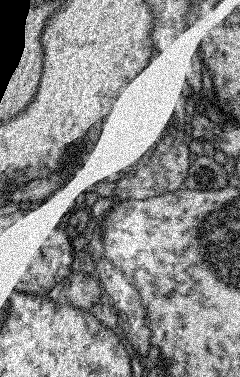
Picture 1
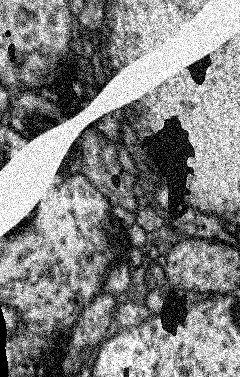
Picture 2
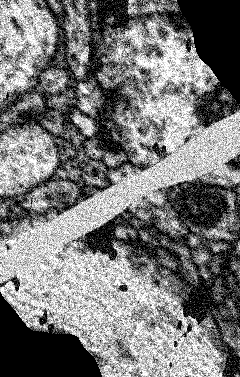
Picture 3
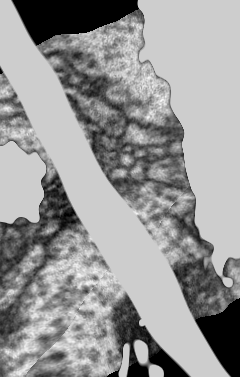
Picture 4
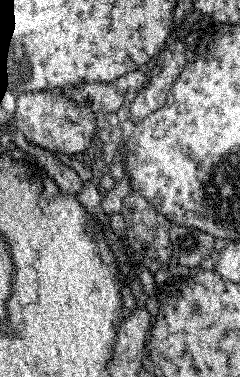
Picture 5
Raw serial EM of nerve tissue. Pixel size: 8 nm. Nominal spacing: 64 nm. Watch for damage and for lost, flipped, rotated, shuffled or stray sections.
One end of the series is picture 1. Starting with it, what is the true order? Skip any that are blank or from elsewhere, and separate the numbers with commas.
1, 5, 4, 2, 3

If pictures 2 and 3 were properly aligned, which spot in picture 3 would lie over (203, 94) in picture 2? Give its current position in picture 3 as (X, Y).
(123, 329)

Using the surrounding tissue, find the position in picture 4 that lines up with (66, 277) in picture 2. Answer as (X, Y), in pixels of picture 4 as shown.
(72, 277)

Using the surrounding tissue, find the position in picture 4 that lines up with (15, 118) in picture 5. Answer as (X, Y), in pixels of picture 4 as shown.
(5, 118)

